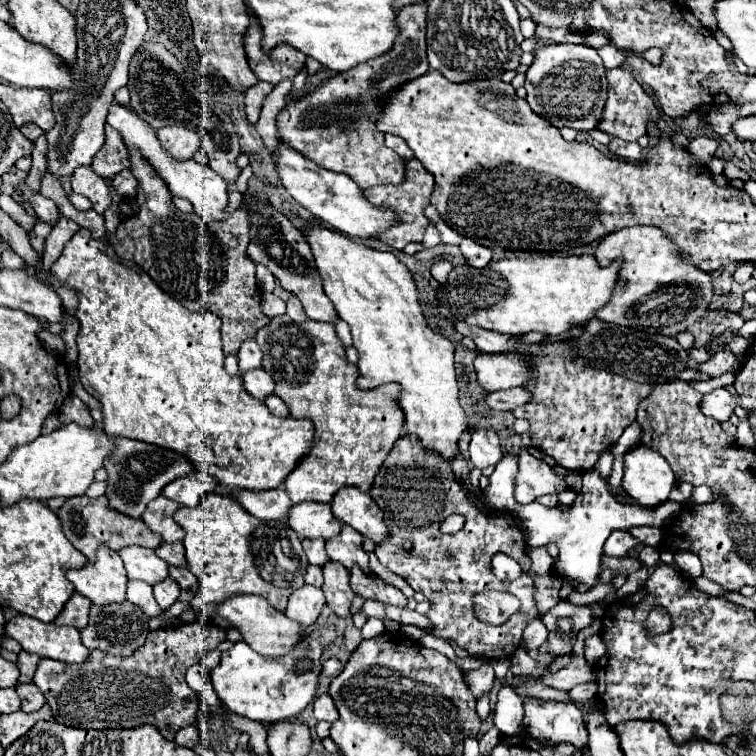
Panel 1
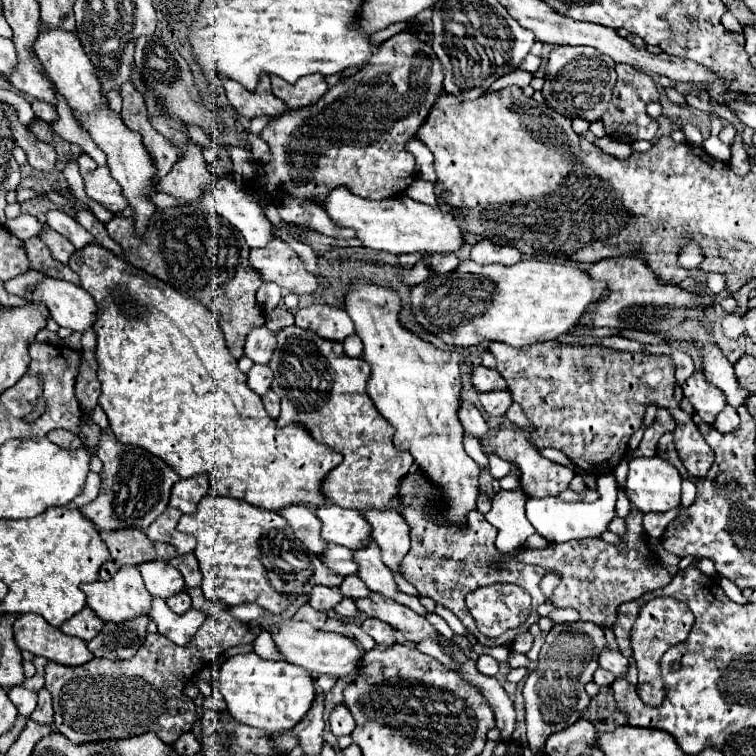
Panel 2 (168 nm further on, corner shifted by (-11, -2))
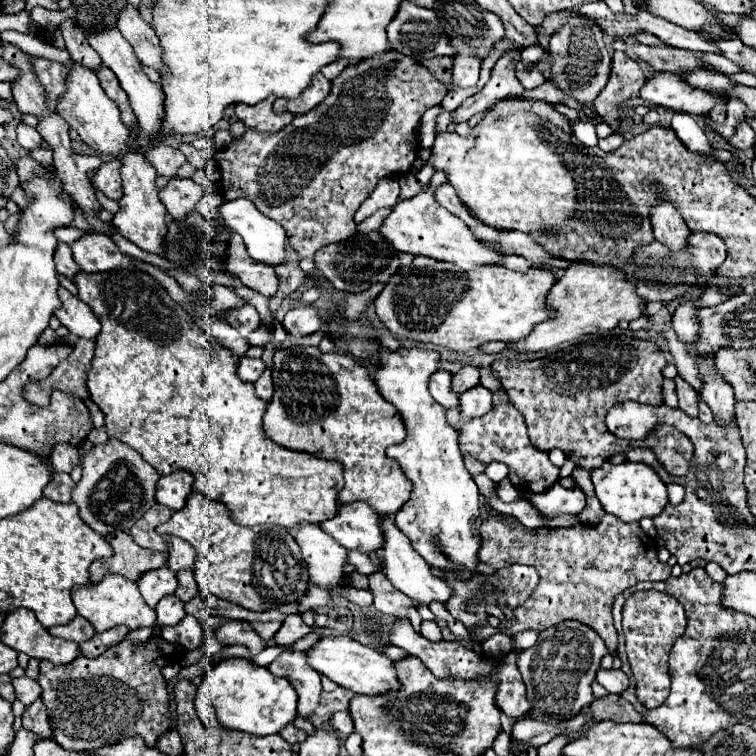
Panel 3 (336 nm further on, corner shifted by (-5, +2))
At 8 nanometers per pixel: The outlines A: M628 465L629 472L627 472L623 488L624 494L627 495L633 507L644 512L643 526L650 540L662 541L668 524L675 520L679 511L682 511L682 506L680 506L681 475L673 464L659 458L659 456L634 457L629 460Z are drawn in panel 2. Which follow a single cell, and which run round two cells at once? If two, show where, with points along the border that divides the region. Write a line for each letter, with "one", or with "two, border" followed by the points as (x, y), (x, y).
A: two, border (679, 505), (665, 511), (648, 511), (644, 514)

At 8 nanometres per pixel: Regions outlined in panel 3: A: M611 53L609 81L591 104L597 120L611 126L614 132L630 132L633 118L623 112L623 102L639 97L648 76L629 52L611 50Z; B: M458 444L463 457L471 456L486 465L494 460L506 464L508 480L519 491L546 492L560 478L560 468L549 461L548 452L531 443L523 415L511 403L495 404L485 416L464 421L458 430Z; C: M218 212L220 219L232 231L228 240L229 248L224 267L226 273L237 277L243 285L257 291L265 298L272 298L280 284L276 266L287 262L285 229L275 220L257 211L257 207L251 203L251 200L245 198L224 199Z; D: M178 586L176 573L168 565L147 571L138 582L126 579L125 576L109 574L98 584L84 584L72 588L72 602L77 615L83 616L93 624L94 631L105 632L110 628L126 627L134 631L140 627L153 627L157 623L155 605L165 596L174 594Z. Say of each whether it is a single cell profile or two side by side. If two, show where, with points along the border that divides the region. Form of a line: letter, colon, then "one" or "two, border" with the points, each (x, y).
A: one
B: one
C: two, border (232, 233), (235, 232), (240, 237), (245, 250), (254, 259), (270, 263), (275, 267)
D: two, border (137, 582), (136, 584), (142, 598), (154, 609)

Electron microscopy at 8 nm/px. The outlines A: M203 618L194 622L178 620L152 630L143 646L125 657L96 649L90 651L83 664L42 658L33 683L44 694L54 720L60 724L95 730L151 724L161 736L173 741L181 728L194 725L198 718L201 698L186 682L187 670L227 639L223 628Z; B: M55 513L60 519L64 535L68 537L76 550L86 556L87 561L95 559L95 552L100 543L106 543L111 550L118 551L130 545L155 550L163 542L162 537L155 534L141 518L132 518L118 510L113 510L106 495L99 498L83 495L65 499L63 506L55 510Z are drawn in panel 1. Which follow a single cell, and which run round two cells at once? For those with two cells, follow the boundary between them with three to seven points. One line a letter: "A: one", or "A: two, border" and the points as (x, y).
A: one
B: one

